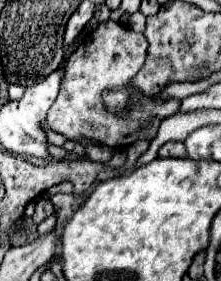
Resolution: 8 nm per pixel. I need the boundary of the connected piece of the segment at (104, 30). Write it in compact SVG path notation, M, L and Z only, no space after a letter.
M107 20L91 32L87 42L83 42L65 62L61 90L55 104L49 108L47 126L69 140L93 140L111 148L129 146L135 140L153 140L161 120L179 112L179 100L171 98L165 102L155 102L145 96L133 96L129 108L123 114L113 114L103 104L103 92L125 90L131 78L142 68L148 49L143 34L135 34L131 28Z

